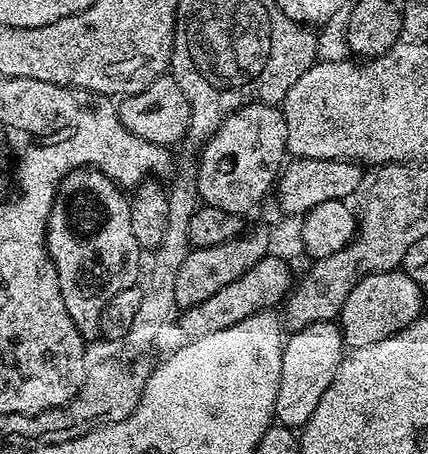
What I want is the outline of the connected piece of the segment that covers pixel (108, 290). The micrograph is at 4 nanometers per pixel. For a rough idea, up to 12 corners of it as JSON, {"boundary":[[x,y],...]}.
{"boundary":[[73,170],[45,224],[81,337],[138,281],[129,198]]}

